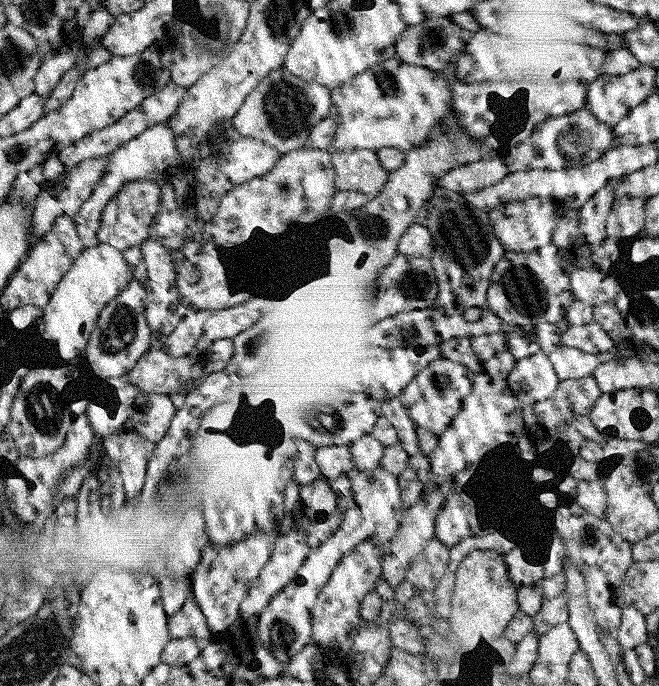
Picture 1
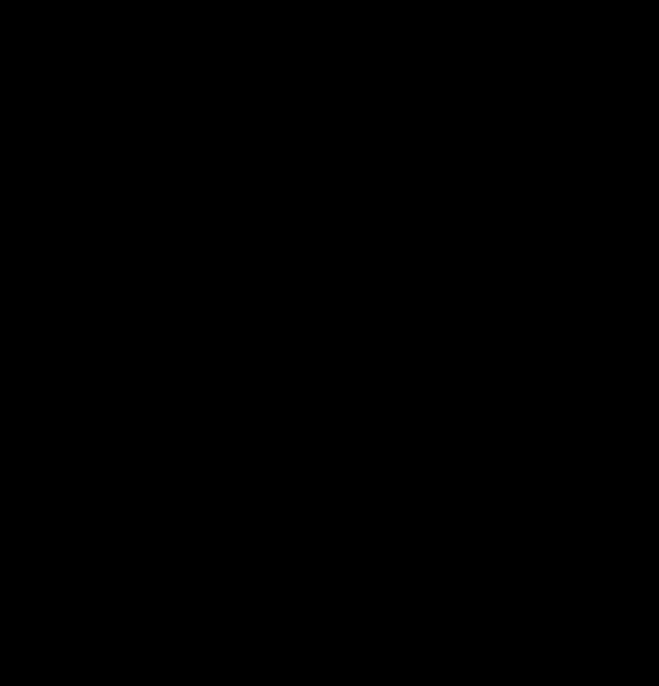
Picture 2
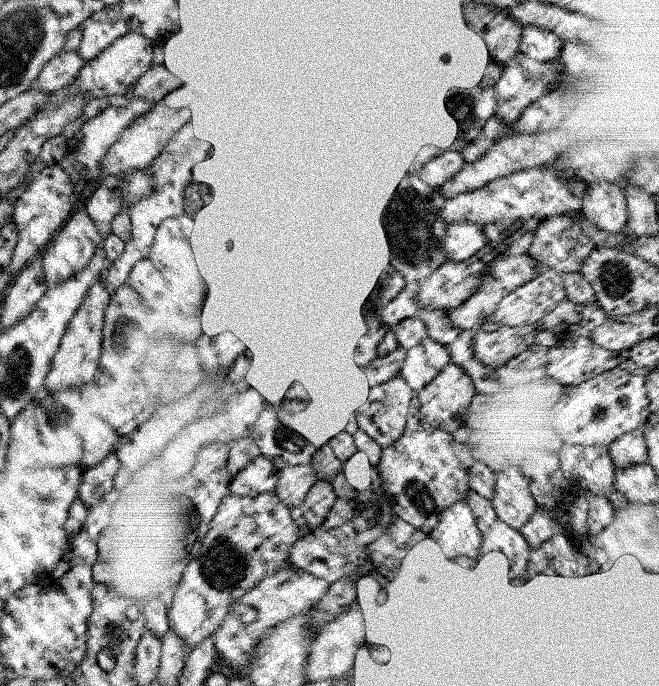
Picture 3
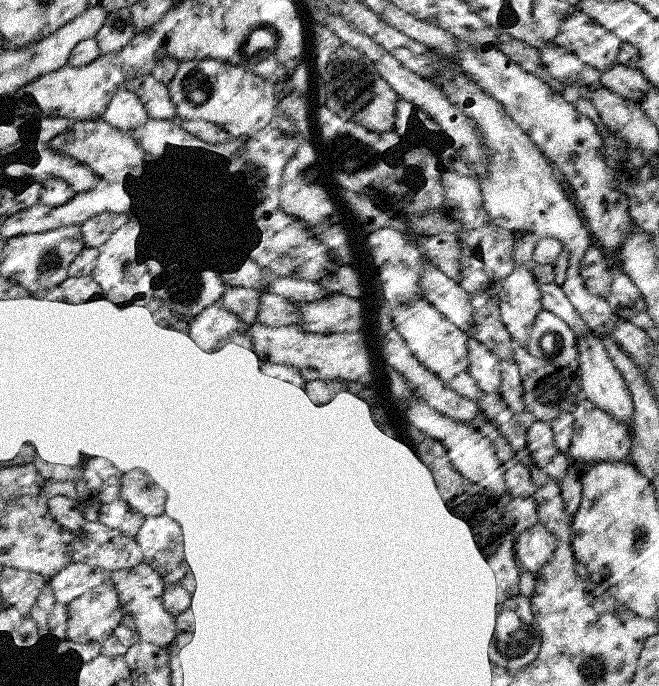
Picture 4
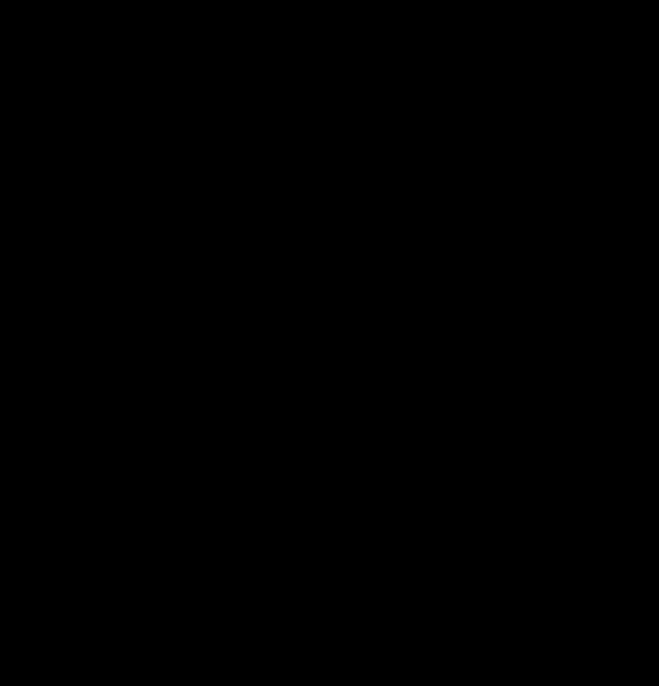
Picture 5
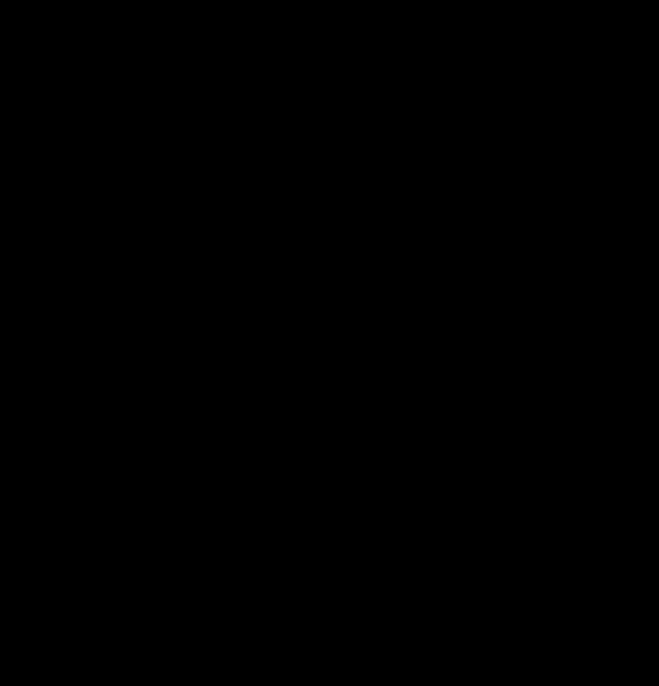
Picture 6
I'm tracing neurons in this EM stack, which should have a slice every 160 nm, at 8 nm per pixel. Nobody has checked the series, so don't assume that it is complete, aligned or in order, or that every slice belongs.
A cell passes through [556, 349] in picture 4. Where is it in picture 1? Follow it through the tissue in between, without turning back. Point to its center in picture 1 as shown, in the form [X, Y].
[121, 336]

